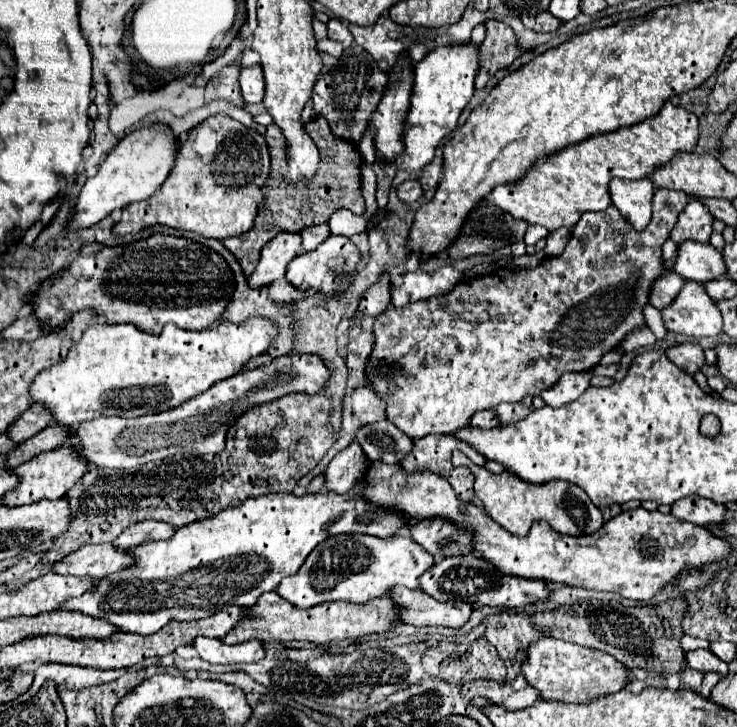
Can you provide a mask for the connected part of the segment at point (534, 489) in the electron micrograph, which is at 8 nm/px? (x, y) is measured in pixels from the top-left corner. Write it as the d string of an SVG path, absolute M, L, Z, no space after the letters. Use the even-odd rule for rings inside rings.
M478 466L470 468L476 474L474 482L476 498L484 504L486 512L494 522L498 522L502 528L506 528L516 536L526 536L534 520L544 520L556 532L570 536L594 534L604 524L600 510L590 502L588 494L570 482L552 480L546 484L530 484L518 478L510 470L504 470L502 474L492 474L488 468L478 468Z

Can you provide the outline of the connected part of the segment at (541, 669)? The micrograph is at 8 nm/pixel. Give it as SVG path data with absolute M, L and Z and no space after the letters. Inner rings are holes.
M544 636L536 642L532 642L526 650L526 658L522 662L522 674L530 686L534 686L540 692L542 700L556 700L556 702L576 702L586 704L600 696L616 694L618 690L624 690L630 682L628 668L614 660L610 654L592 650L588 646L556 640L550 636Z

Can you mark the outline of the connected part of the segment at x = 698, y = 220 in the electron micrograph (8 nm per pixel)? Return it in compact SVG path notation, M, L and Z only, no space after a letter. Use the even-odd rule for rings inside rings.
M690 200L686 208L680 212L676 226L670 232L670 240L676 244L684 240L696 240L696 242L708 242L712 234L712 216L710 212L696 200Z

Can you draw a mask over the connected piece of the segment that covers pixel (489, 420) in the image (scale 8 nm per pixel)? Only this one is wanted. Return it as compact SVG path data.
M482 410L470 418L472 428L482 428L482 430L492 430L498 426L498 420L494 418L494 410Z

